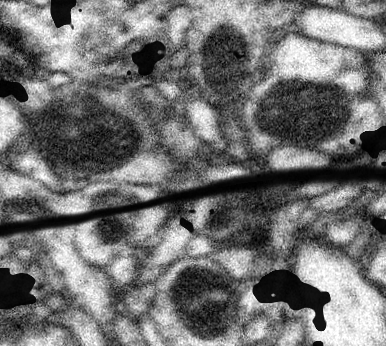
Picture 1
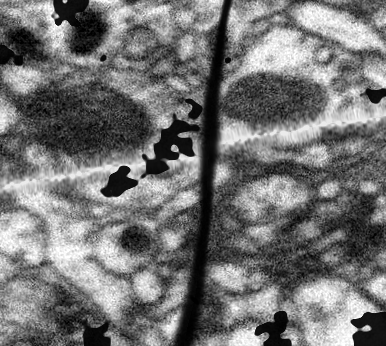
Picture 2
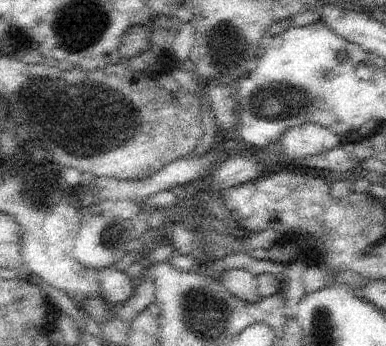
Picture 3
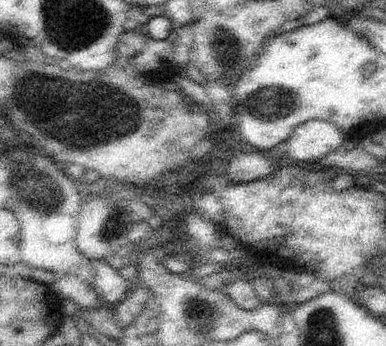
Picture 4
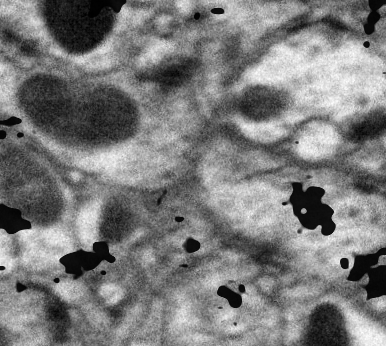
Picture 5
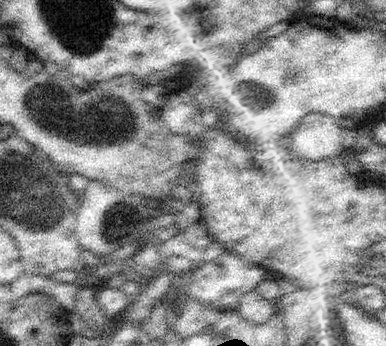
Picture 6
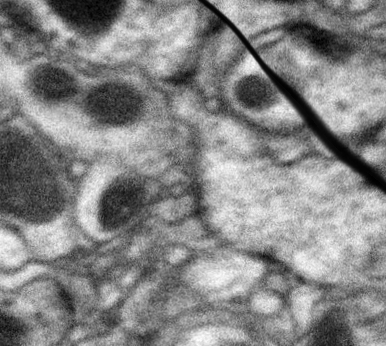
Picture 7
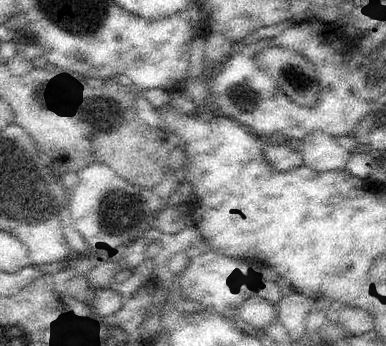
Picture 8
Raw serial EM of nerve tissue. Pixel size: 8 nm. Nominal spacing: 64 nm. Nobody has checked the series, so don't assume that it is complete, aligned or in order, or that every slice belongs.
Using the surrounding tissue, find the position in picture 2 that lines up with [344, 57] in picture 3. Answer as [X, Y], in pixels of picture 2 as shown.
[324, 56]

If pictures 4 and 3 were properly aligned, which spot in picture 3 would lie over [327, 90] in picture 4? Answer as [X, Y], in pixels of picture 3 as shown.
[325, 91]

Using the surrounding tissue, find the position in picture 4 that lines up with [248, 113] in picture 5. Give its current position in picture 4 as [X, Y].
[250, 114]

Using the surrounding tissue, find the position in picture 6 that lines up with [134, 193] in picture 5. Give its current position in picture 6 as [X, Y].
[136, 199]

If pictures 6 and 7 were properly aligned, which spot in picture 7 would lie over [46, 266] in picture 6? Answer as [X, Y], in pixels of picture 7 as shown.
[49, 254]

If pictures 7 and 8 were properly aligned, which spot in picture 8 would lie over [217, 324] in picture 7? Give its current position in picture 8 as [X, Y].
[210, 328]

